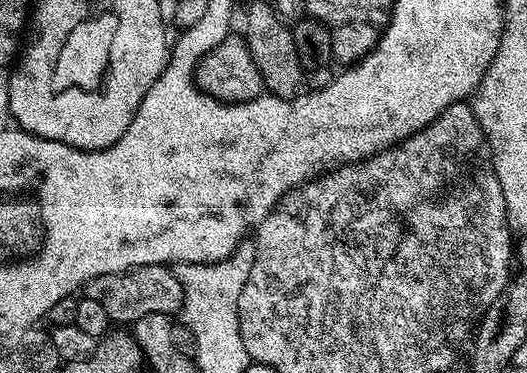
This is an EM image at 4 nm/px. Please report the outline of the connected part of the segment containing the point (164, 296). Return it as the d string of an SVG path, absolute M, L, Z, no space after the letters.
M168 265L140 266L122 274L95 276L83 288L84 297L96 300L109 317L110 323L138 322L143 316L152 314L176 315L181 309L183 288L179 284L176 273Z

